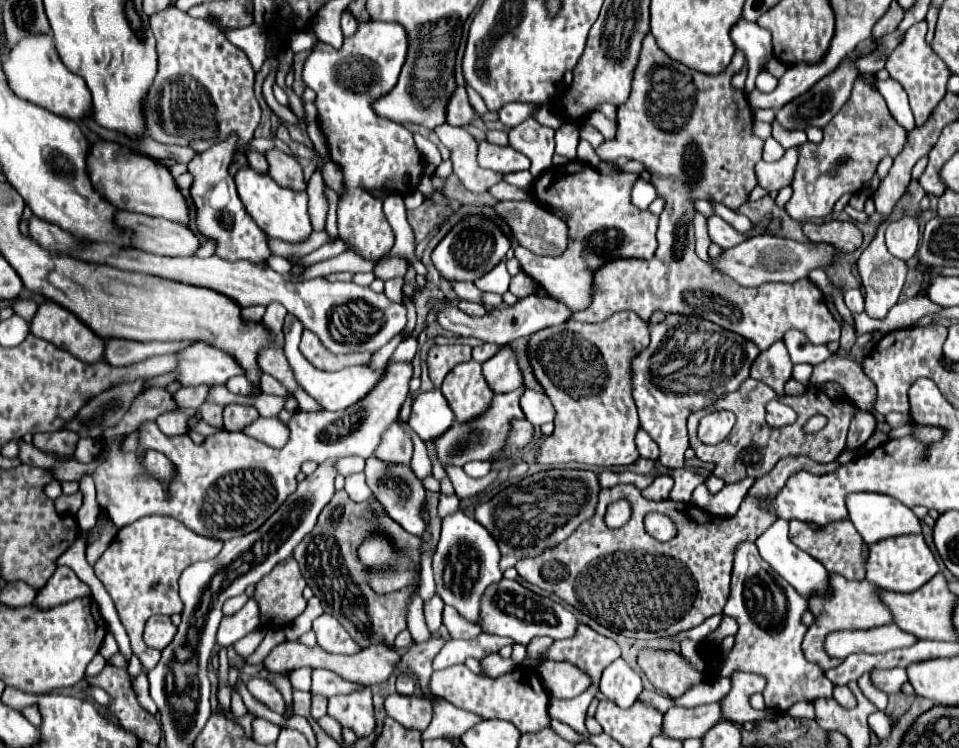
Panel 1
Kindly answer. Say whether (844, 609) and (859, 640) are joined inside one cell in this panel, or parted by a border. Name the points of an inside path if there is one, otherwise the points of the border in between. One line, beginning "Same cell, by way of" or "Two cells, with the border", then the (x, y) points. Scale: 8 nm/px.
Two cells, with the border (843, 660), (831, 658), (823, 650), (826, 635), (844, 629), (866, 630), (893, 624)

